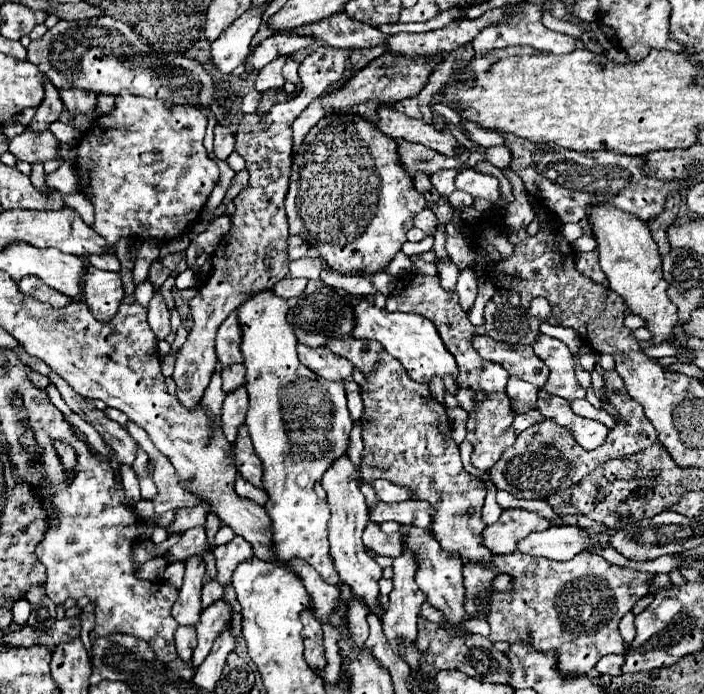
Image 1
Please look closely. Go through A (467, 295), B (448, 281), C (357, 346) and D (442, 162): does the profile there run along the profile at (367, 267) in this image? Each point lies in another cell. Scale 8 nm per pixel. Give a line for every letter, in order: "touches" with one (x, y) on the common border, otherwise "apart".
A: apart
B: apart
C: apart
D: touches (400, 159)

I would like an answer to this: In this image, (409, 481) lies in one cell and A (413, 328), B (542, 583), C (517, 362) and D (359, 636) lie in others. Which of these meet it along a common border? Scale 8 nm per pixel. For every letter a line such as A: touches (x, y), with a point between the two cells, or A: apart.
A: touches (403, 367)
B: touches (481, 562)
C: apart
D: apart

